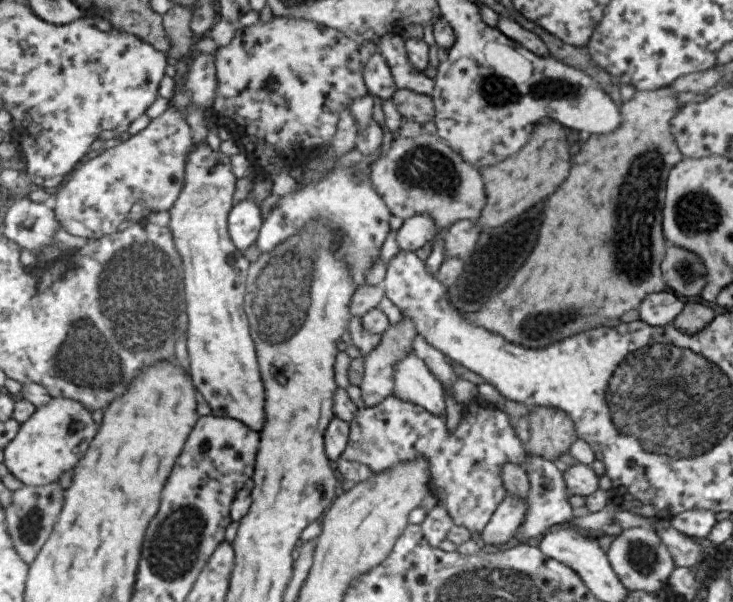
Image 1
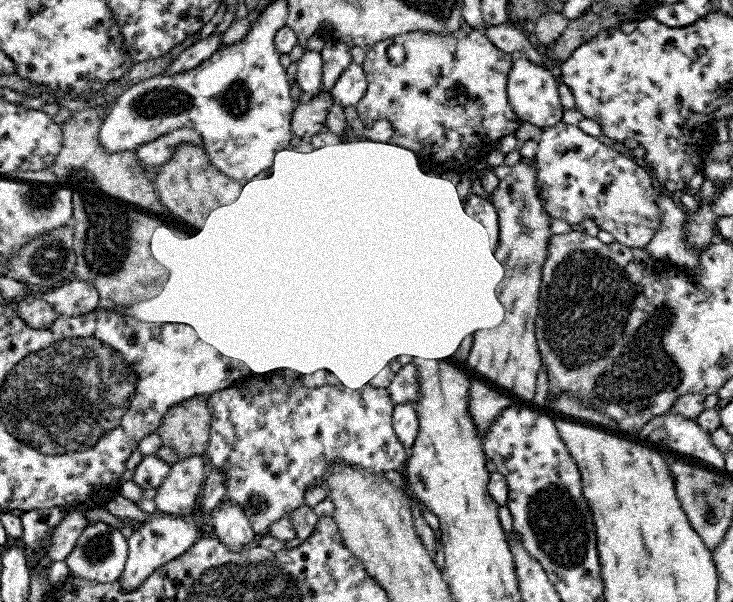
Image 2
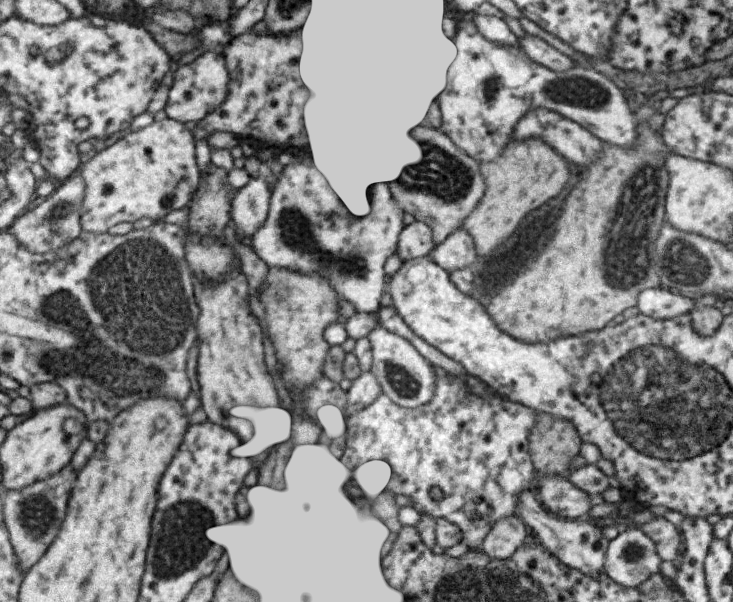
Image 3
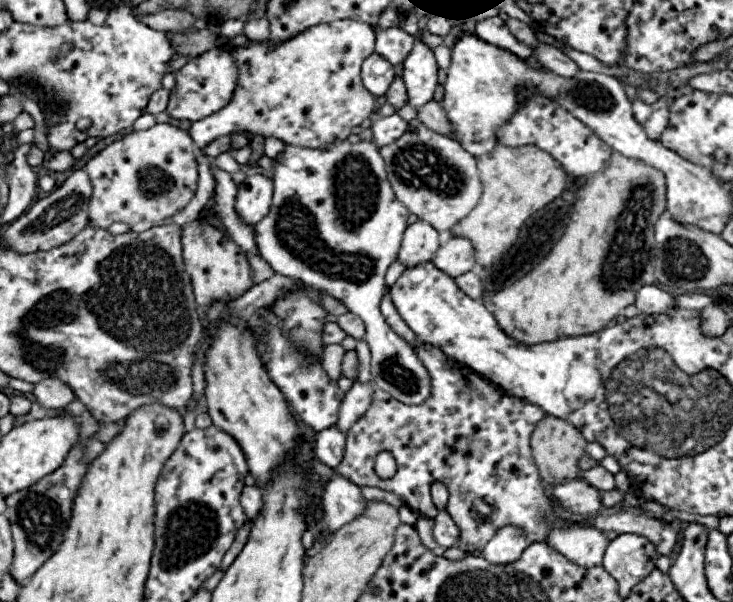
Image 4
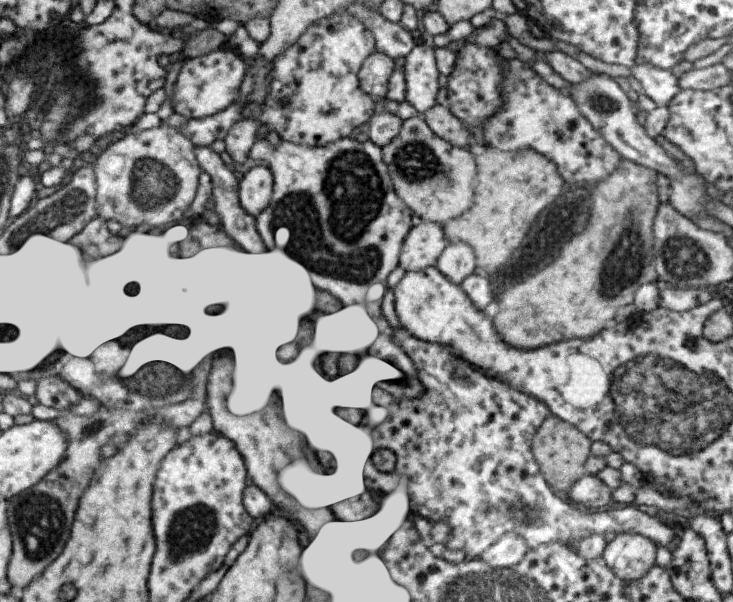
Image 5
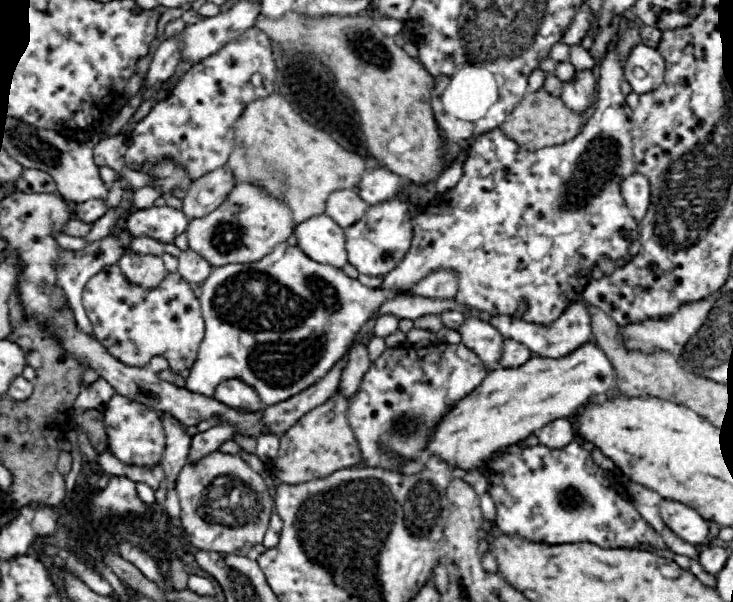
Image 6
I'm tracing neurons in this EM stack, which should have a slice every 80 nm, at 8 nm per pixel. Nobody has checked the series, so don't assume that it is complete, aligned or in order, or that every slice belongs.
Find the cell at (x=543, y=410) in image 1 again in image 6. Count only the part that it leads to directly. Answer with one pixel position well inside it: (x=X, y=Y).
(x=539, y=120)

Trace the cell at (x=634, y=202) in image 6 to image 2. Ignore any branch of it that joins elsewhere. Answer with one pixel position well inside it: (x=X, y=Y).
(x=232, y=531)

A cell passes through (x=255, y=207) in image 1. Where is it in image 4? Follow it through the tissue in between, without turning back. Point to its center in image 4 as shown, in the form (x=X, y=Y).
(x=255, y=198)

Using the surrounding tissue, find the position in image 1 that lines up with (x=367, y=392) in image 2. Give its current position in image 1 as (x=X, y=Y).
(x=373, y=412)

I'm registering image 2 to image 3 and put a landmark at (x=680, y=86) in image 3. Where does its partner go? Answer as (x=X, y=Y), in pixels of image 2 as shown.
(x=47, y=98)

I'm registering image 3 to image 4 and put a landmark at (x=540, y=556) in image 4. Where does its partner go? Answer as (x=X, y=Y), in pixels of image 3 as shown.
(x=540, y=556)

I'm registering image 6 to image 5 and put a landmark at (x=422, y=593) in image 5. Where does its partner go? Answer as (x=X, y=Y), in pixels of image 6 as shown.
(x=663, y=277)

